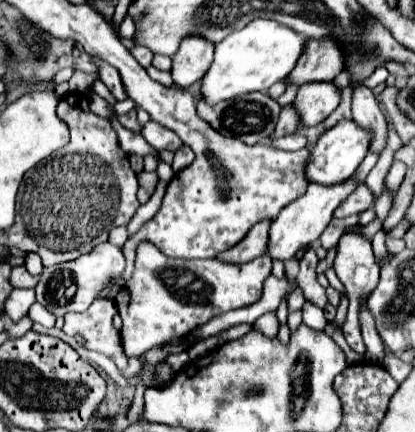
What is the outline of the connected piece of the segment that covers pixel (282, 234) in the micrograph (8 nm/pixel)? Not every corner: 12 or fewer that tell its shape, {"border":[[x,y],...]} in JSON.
{"border":[[356,181],[308,191],[270,225],[266,255],[288,261],[318,241]]}

